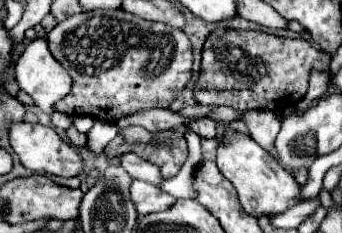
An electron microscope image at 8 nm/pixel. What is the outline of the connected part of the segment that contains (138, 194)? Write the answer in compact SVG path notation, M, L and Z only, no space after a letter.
M137 179L131 185L131 197L135 201L135 207L137 207L139 215L167 211L169 207L173 207L177 203L177 199L171 197L169 193L163 193L161 189L157 189L153 185L147 185L143 181L137 181Z

